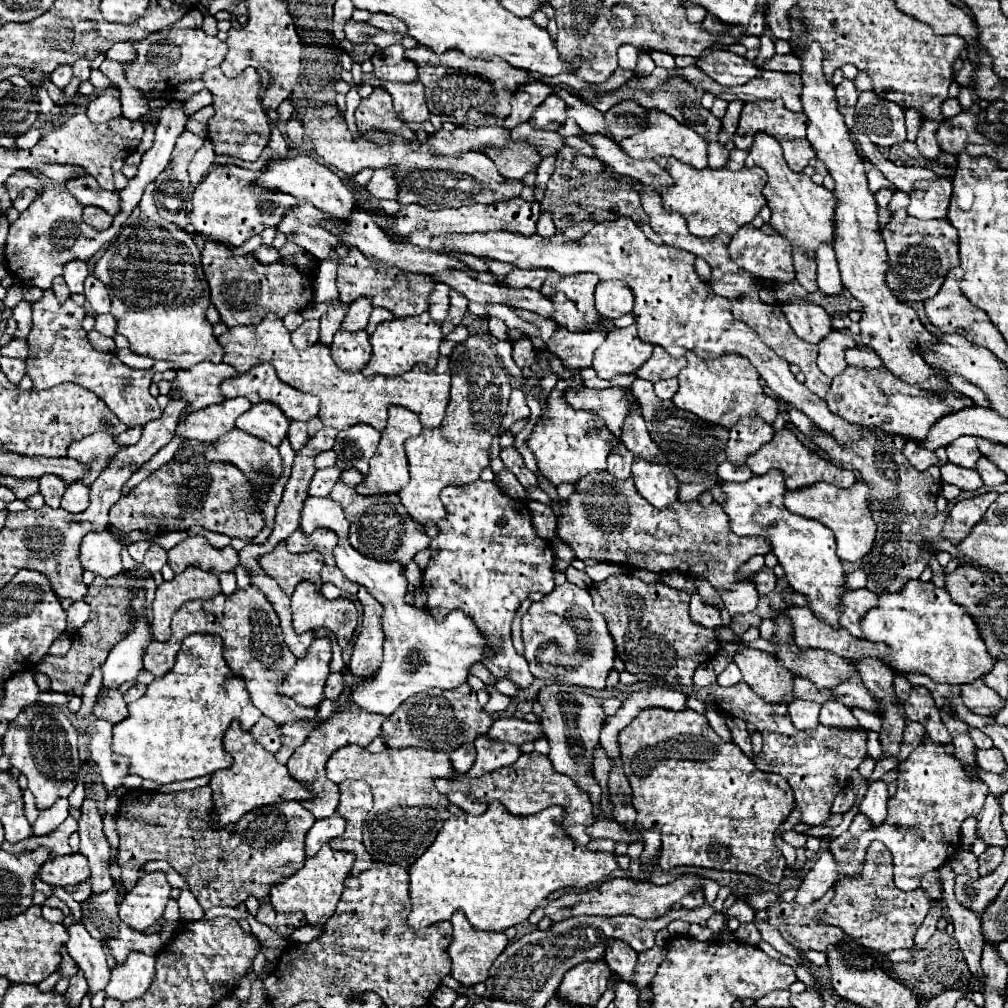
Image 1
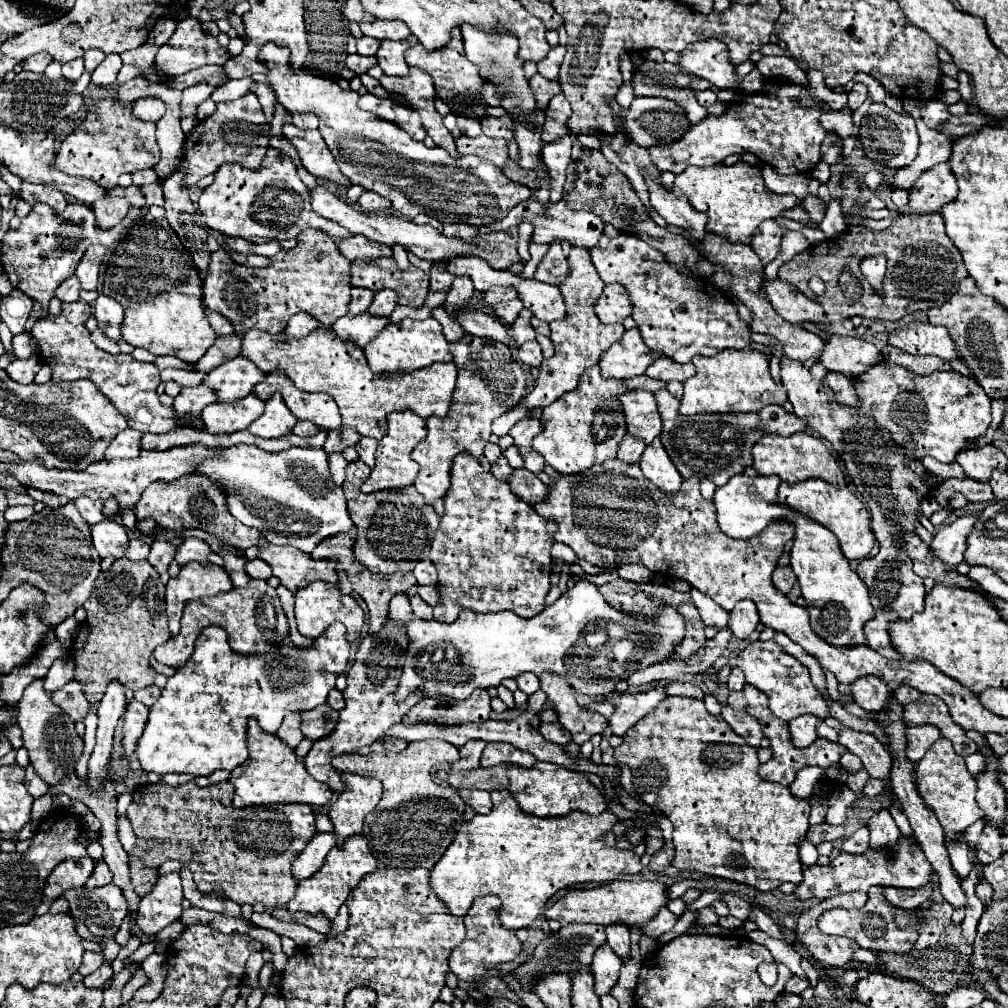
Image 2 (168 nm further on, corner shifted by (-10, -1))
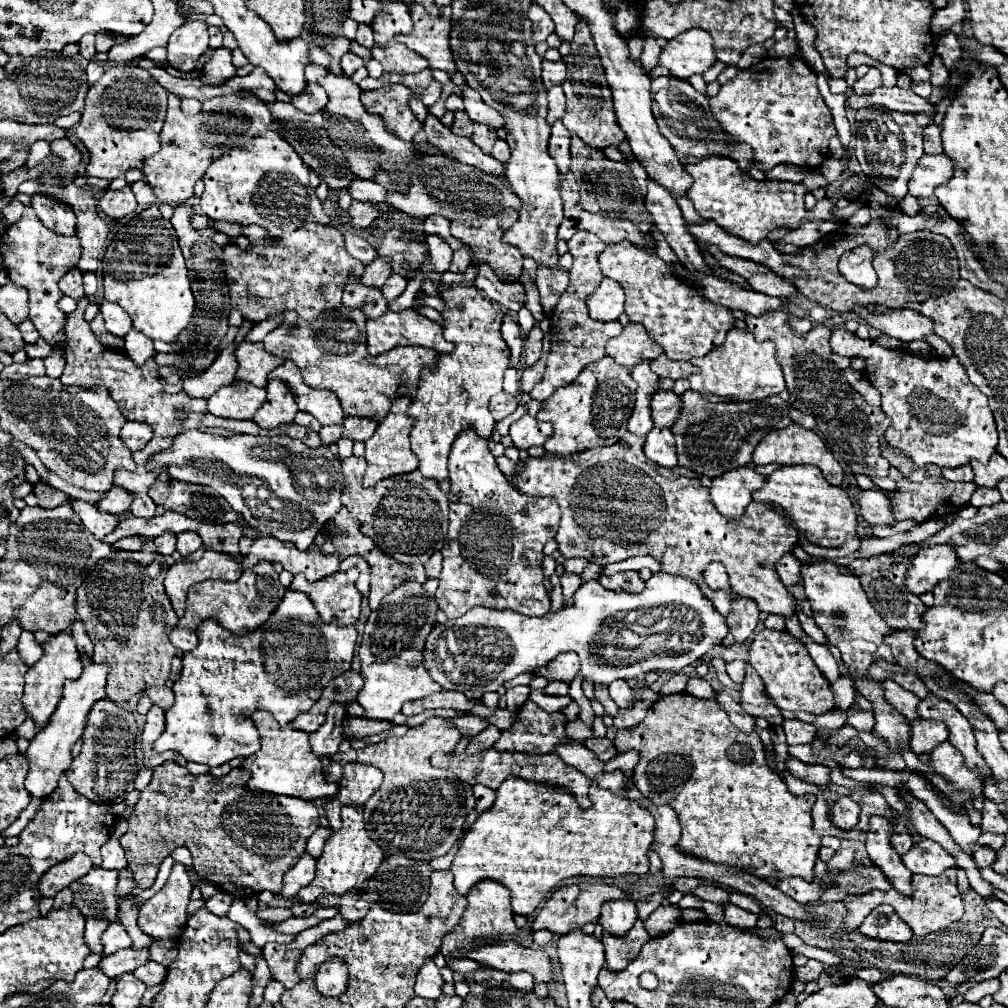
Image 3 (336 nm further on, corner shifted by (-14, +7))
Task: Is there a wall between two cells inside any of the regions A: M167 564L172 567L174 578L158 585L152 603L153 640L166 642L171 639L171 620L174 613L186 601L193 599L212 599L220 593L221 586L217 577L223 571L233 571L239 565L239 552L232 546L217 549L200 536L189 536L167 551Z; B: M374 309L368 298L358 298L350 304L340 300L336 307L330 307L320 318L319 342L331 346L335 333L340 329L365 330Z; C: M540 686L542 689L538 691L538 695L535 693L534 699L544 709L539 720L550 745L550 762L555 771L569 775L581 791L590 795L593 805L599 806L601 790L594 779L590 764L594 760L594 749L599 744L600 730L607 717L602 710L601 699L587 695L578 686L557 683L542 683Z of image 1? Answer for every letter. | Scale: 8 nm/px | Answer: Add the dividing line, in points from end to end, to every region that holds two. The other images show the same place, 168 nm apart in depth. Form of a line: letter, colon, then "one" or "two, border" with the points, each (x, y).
A: two, border (176, 574), (191, 565), (217, 575)
B: two, border (350, 304), (340, 323), (341, 328)
C: one

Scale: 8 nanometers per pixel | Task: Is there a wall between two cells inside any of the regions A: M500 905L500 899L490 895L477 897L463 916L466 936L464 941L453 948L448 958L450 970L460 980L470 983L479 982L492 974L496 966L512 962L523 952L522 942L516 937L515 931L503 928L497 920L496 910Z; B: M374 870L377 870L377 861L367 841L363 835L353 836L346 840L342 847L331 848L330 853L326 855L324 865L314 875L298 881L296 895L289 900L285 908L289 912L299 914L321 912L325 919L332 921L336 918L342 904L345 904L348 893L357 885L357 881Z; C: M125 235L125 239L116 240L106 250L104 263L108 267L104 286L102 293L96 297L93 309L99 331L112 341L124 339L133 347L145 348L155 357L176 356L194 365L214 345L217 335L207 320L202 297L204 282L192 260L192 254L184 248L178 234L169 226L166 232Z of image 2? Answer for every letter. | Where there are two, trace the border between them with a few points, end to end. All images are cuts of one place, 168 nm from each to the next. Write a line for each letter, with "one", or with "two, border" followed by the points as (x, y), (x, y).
A: one
B: one
C: two, border (102, 293), (112, 297), (123, 310), (123, 317), (119, 328), (122, 338)

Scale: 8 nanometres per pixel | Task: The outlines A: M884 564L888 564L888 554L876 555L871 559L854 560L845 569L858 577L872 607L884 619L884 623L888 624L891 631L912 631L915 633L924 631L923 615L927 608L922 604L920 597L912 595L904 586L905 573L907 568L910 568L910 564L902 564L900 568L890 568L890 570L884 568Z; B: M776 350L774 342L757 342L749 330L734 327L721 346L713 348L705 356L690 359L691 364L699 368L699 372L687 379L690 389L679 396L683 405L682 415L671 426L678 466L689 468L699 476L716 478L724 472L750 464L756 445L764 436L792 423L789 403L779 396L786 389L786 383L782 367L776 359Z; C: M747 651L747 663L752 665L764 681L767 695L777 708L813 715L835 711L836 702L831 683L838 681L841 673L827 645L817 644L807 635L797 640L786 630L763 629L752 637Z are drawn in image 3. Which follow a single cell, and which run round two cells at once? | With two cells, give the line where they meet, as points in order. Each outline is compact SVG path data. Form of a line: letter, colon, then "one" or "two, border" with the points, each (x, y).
A: one
B: two, border (690, 389), (716, 401), (763, 400), (768, 395), (778, 395)
C: two, border (800, 640), (819, 671), (830, 683)

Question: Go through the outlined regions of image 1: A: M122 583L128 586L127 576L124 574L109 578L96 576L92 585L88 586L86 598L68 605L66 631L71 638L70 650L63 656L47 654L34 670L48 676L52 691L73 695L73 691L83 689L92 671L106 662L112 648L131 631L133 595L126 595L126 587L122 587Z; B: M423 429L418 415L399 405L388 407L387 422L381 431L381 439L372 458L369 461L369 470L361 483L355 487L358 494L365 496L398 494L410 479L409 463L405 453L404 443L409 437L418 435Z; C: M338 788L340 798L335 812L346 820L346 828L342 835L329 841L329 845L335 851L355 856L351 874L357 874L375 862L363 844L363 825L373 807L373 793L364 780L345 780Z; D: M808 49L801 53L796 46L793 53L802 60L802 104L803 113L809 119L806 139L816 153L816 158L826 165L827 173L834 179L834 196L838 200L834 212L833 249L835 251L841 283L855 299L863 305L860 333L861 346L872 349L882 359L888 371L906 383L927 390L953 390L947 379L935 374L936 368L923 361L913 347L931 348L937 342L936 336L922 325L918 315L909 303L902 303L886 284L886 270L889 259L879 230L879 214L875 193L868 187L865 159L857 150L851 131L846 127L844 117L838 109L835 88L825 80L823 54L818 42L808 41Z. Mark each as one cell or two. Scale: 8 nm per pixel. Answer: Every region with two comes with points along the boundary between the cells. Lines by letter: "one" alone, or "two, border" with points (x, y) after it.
A: two, border (84, 600), (89, 607), (89, 614), (79, 629), (70, 635)
B: one
C: one
D: one

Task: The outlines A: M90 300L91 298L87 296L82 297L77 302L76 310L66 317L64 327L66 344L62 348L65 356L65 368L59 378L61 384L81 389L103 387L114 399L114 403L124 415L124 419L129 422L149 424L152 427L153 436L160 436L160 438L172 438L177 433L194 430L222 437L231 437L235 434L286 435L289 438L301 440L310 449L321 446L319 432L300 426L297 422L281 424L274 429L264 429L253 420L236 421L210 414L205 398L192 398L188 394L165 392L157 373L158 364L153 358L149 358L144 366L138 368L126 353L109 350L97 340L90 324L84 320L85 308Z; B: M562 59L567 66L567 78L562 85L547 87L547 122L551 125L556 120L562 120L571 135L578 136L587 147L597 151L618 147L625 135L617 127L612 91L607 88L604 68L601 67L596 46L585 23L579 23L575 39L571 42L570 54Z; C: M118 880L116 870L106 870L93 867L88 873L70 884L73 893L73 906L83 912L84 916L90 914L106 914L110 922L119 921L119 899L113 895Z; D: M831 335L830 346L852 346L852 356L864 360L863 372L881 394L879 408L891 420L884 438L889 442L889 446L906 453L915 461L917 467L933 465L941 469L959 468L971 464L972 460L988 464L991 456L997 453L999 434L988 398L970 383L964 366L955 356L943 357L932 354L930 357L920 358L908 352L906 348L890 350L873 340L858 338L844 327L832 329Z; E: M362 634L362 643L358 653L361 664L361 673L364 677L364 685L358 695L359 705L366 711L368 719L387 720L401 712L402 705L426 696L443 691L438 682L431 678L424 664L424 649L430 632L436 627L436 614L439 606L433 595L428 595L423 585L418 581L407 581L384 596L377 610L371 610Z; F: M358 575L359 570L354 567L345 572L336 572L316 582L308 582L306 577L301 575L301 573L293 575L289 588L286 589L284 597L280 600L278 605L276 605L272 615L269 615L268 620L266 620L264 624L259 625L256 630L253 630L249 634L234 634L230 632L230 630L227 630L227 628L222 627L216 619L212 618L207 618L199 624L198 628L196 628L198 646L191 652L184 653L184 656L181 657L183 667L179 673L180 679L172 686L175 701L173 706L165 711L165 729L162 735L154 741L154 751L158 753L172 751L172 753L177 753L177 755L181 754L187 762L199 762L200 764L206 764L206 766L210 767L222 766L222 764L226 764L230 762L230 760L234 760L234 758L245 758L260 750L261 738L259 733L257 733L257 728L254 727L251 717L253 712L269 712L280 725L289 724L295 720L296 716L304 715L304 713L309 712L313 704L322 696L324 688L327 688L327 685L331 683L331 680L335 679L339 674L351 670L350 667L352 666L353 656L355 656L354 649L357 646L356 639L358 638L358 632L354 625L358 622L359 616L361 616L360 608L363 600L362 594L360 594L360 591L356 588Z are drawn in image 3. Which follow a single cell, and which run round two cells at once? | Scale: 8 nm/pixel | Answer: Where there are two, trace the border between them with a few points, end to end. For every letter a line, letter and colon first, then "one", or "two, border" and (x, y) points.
A: one
B: two, border (561, 85), (565, 100), (564, 113), (561, 119)
C: one
D: one
E: one
F: two, border (289, 588), (301, 591), (324, 621), (336, 620), (340, 624), (353, 625)

